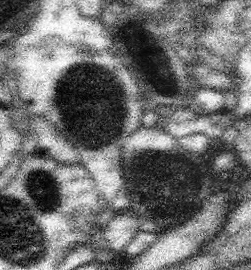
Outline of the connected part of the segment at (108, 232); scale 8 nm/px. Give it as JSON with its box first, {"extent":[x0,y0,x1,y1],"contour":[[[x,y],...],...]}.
{"extent":[101,212,139,254],"contour":[[[131,212],[116,213],[109,224],[101,229],[102,237],[115,253],[123,254],[139,232],[139,217]]]}

